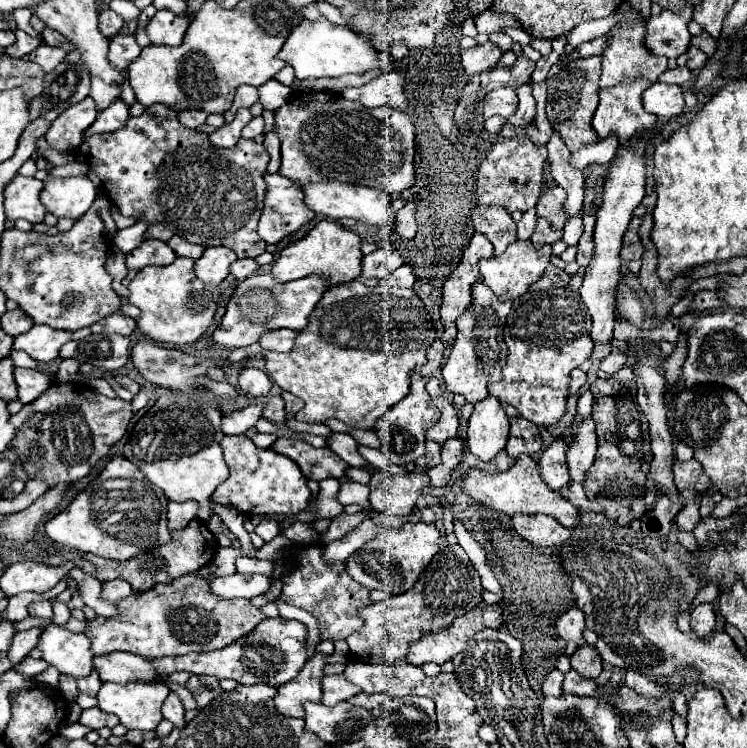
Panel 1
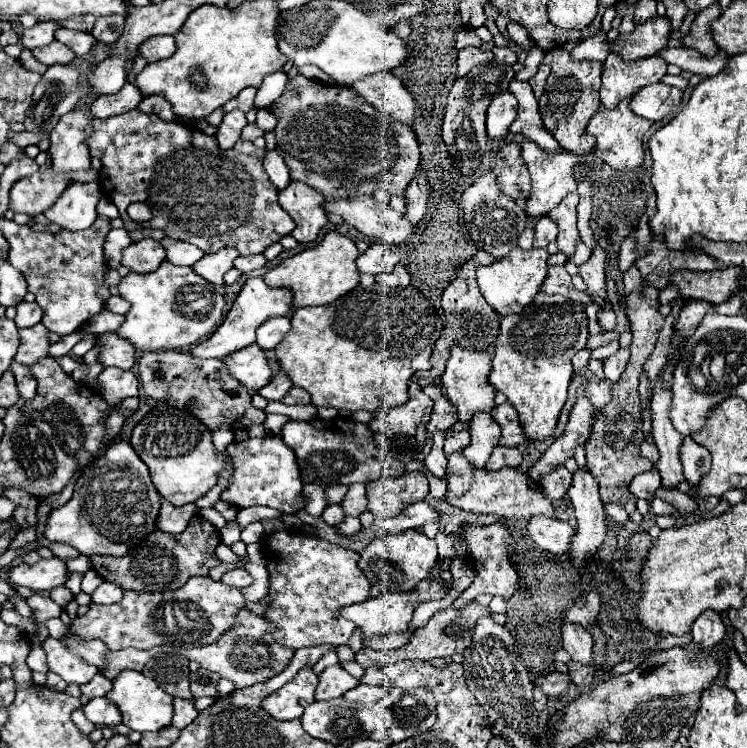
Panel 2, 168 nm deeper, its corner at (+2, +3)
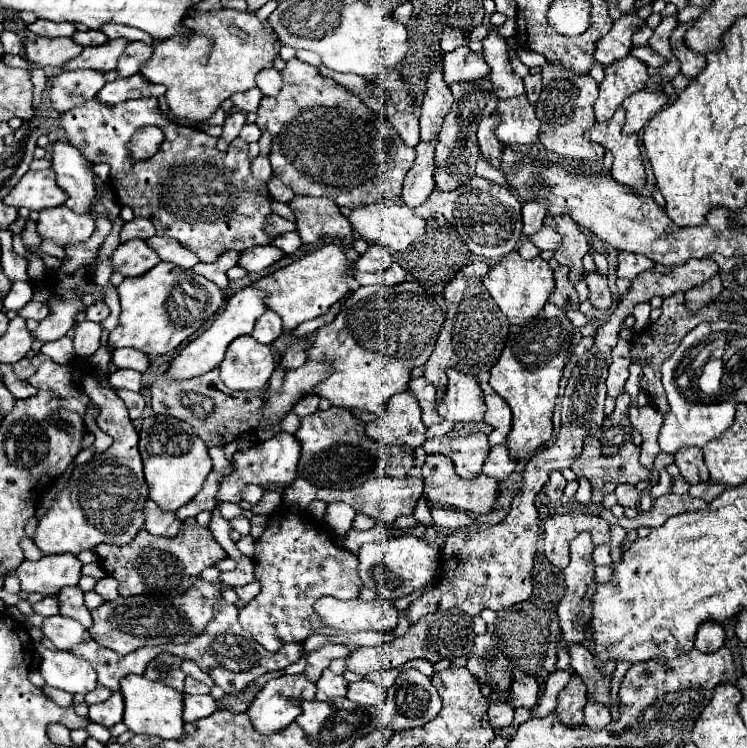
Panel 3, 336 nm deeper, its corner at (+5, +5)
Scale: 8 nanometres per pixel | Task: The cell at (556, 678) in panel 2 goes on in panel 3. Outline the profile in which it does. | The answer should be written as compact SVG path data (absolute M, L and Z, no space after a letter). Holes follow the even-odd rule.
M513 671L513 685L509 693L509 701L513 703L513 707L533 709L539 701L539 695L541 695L541 683L537 681L537 677Z

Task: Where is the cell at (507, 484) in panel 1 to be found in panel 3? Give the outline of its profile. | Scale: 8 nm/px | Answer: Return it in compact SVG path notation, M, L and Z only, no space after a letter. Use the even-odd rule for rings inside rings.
M427 455L427 461L421 469L421 477L425 479L425 497L431 499L435 505L443 505L443 507L457 507L461 511L469 511L469 513L491 513L499 495L501 495L501 483L495 477L489 477L485 473L473 477L473 479L465 479L459 477L453 469L453 463L449 457L445 455Z

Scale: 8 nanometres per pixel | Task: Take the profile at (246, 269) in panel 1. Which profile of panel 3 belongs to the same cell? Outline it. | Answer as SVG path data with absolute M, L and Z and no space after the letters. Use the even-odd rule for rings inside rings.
M265 245L265 247L255 247L255 249L247 249L239 255L239 265L245 269L245 271L263 271L267 269L269 265L273 265L275 261L279 261L283 257L283 251L271 247L271 245Z

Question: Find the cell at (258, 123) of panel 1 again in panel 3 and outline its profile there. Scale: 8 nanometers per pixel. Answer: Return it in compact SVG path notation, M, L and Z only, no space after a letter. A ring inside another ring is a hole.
M245 125L245 127L241 129L239 137L241 137L243 141L247 141L247 143L251 143L251 141L259 141L259 137L261 137L261 129L259 129L257 125Z

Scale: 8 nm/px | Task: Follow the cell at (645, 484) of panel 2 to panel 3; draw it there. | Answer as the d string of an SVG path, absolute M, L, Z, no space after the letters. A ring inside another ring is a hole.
M623 483L619 485L619 489L615 489L617 493L617 499L619 499L619 505L623 507L637 507L637 501L639 501L639 489L631 483Z

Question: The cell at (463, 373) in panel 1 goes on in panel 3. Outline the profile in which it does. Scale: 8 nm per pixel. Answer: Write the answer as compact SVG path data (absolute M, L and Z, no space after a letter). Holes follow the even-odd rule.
M455 367L447 369L447 391L437 405L437 413L447 421L461 423L479 423L485 415L485 399L479 387L477 377L457 371Z

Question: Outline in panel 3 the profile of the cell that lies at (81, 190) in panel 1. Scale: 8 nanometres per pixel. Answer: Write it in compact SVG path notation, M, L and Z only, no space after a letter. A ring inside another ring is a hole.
M67 205L41 209L37 219L37 233L41 237L49 237L59 245L77 243L91 237L95 229L95 221L91 213L75 213Z

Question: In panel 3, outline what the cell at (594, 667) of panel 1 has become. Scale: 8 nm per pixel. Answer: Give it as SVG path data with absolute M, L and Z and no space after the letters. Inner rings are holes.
M571 673L571 681L557 697L557 709L559 719L567 725L581 725L583 723L583 707L587 701L587 689L585 683L577 673Z

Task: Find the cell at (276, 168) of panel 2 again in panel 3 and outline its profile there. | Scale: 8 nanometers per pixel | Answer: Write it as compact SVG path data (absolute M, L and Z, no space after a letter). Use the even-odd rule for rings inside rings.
M273 173L271 179L267 181L267 189L269 189L271 197L273 197L275 201L281 201L281 203L287 203L291 197L295 197L295 193L293 193L287 185L283 185L283 181L281 181L275 173Z

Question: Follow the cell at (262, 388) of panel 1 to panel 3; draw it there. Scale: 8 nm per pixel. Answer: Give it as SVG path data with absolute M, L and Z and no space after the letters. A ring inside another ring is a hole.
M243 335L229 345L219 369L229 389L259 391L275 371L275 357L269 345L255 341L251 335Z

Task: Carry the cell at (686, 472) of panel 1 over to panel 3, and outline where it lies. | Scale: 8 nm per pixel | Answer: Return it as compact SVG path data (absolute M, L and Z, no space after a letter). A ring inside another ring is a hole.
M683 447L679 453L675 453L675 465L681 471L681 477L689 481L691 485L707 483L709 471L703 461L703 451L699 447Z

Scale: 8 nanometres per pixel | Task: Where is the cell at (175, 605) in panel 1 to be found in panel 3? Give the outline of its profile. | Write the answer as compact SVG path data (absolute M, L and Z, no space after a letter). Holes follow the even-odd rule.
M197 579L191 589L175 597L163 595L135 595L135 597L117 597L111 603L103 603L93 609L93 625L89 627L91 639L99 645L119 651L131 653L143 645L161 645L161 643L187 643L195 635L203 633L207 623L213 619L215 601L223 599L223 591L227 585L209 583L205 579Z

